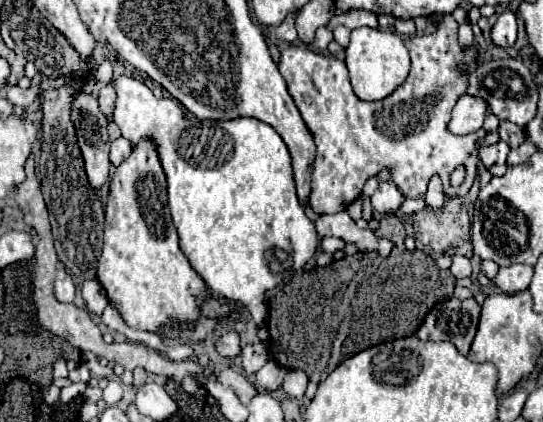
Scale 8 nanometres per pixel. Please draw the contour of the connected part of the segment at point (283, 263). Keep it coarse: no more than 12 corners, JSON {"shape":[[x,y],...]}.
{"shape":[[119,75],[151,135],[181,251],[263,327],[313,257],[287,145],[259,119],[187,119]]}

